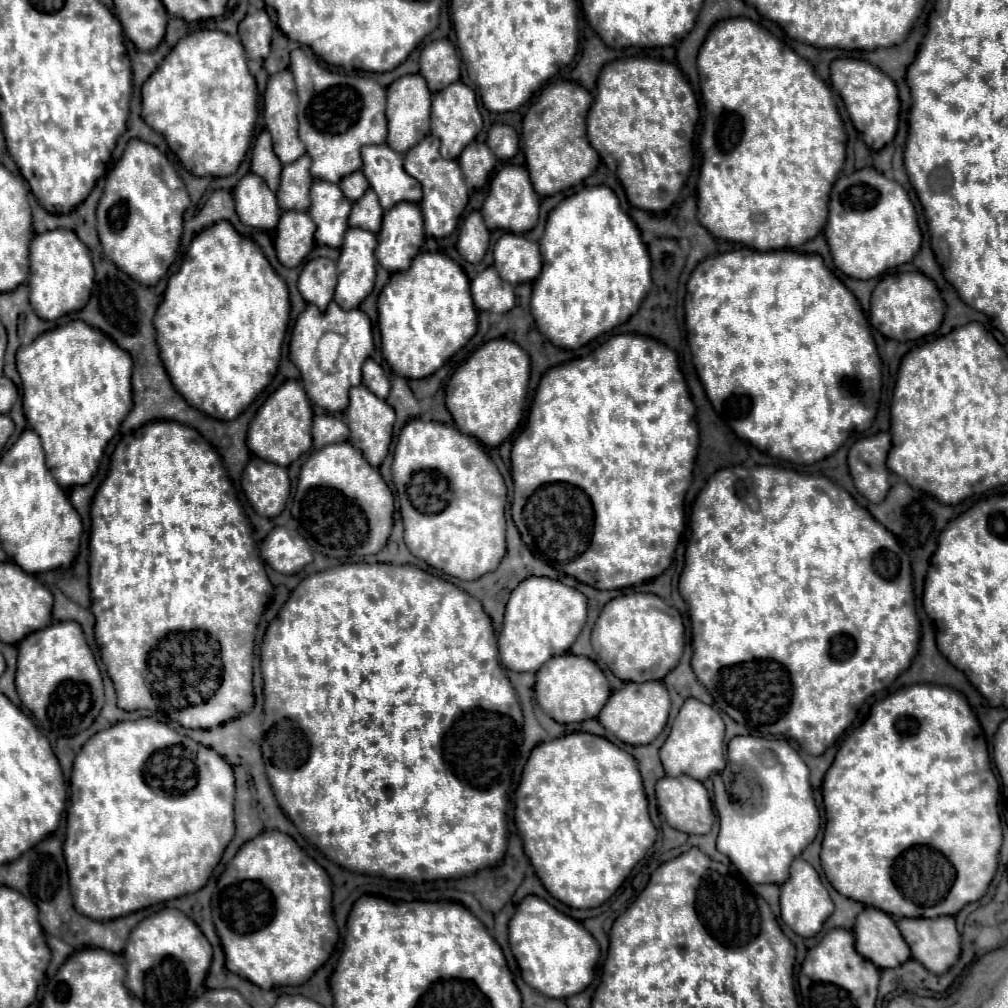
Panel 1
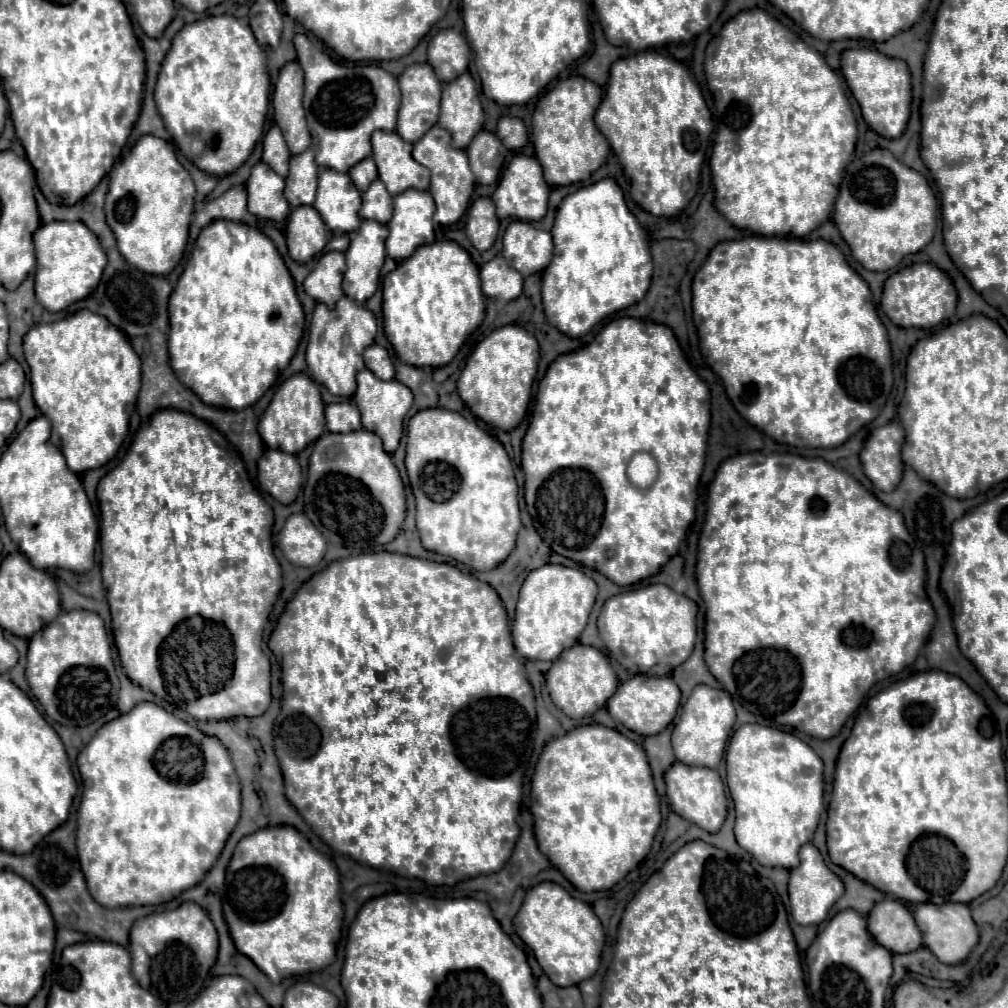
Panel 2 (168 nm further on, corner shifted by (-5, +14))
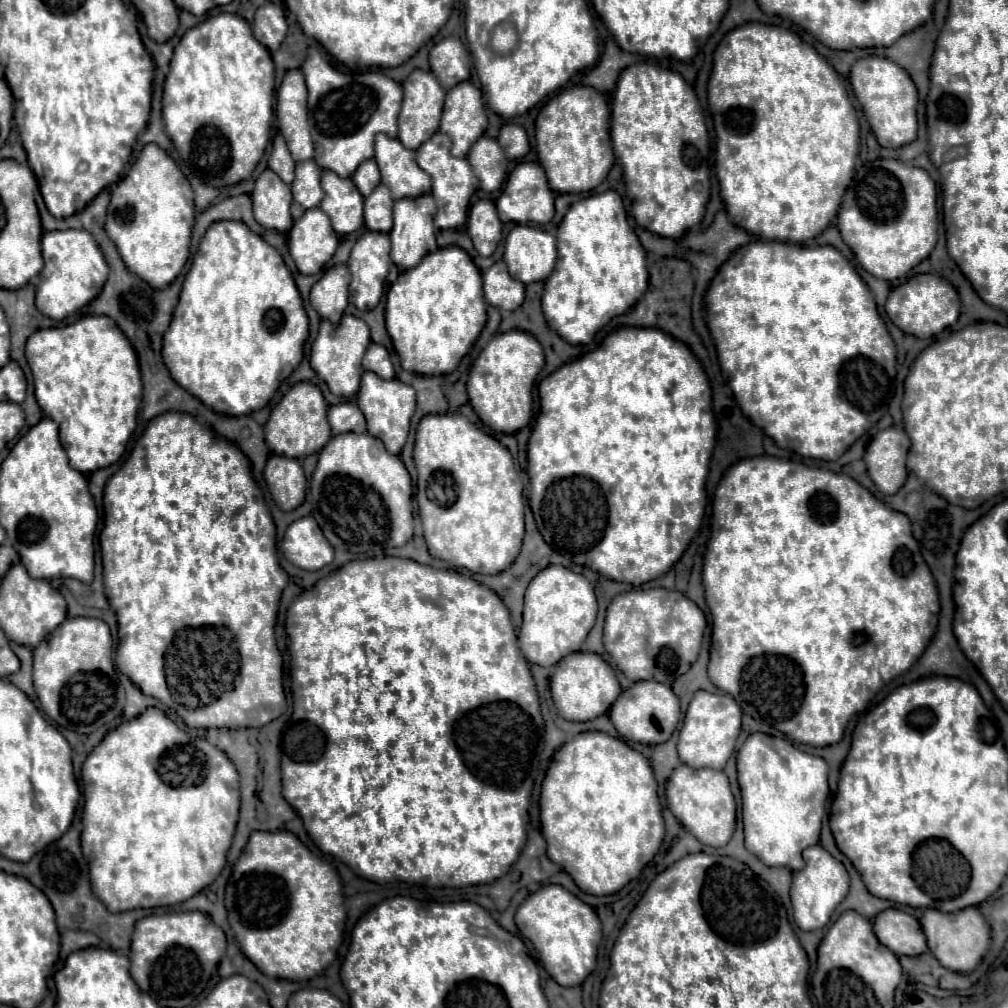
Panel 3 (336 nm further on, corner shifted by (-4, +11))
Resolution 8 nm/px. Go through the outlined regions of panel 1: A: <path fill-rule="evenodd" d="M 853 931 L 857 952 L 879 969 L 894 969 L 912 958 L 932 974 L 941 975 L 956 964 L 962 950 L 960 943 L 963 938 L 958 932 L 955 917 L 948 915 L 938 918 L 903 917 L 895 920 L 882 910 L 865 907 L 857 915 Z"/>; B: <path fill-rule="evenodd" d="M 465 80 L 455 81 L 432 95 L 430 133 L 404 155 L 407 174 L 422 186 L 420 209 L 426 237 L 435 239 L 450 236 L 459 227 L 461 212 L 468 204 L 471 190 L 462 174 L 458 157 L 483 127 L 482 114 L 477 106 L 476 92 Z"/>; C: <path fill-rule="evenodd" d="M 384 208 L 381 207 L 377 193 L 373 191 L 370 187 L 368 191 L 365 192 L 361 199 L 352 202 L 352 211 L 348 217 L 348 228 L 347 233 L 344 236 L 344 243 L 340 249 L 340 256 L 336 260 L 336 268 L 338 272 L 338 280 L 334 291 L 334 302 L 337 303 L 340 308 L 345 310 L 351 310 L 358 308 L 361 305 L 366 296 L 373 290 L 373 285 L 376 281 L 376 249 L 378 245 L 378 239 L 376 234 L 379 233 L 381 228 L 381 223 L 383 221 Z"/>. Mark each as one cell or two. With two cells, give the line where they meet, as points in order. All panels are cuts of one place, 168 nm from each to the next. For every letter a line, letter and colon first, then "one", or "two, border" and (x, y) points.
A: two, border (895, 920), (895, 925), (903, 936), (911, 957)
B: two, border (429, 133), (439, 141), (439, 152), (445, 158), (457, 160)
C: two, border (350, 227), (362, 227), (375, 235)

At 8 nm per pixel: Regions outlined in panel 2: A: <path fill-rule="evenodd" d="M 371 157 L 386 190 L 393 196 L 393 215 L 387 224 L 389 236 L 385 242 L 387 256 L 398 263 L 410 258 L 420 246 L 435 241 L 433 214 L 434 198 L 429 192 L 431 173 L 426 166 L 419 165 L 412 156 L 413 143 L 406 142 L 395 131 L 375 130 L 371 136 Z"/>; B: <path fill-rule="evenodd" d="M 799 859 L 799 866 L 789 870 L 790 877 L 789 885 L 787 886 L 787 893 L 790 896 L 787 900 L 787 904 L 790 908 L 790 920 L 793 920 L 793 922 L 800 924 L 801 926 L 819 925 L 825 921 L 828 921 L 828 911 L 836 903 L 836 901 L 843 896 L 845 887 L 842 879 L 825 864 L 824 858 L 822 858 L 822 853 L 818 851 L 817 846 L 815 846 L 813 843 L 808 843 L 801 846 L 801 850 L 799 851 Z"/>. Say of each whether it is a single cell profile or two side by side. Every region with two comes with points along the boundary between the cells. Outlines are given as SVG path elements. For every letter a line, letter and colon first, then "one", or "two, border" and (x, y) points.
A: two, border (428, 191), (409, 188), (393, 197)
B: one

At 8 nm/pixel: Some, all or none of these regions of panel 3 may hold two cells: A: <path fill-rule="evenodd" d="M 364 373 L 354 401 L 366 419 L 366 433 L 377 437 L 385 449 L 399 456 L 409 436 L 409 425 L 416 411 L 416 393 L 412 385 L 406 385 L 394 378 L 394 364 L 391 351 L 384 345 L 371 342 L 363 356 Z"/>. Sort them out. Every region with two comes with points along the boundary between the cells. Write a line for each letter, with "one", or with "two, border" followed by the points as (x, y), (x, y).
A: two, border (364, 371), (369, 370), (385, 379), (393, 378)

